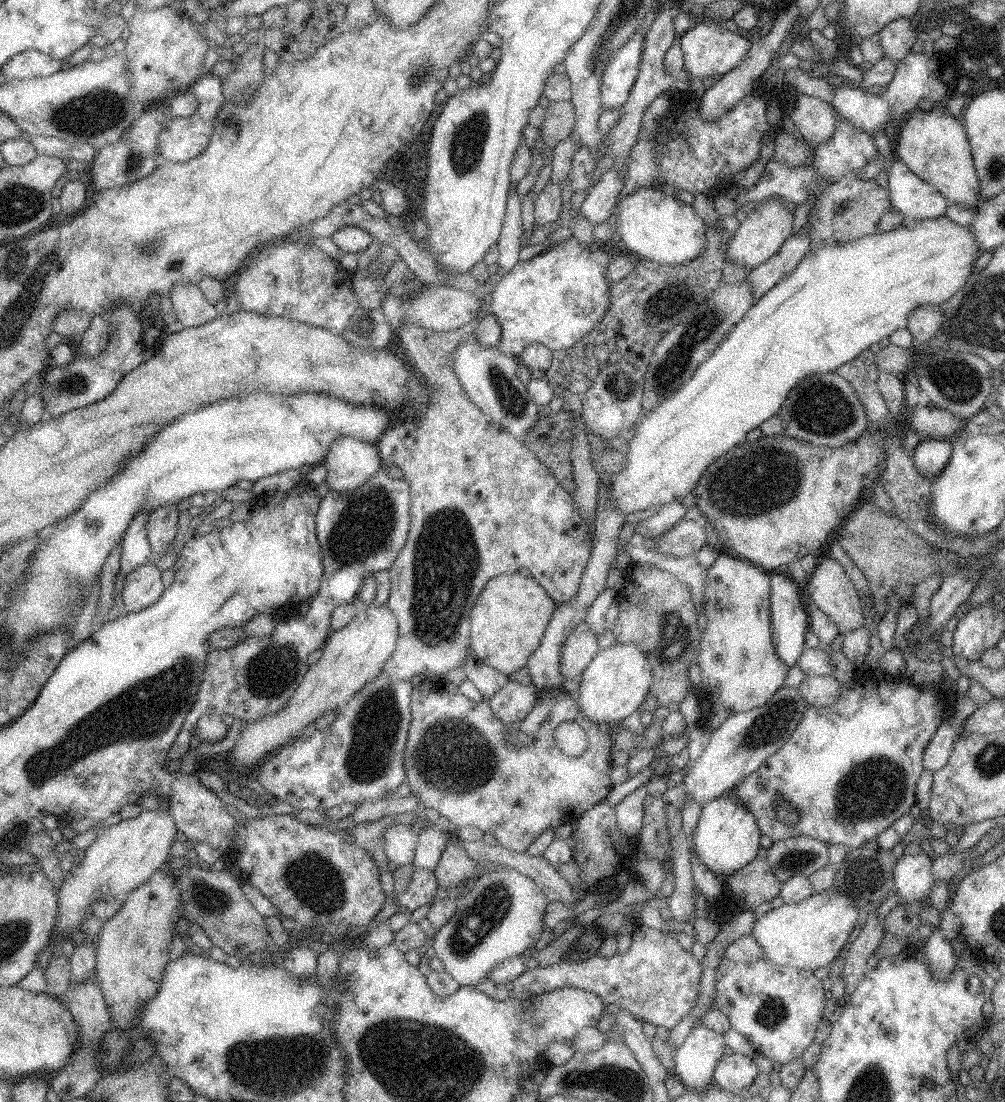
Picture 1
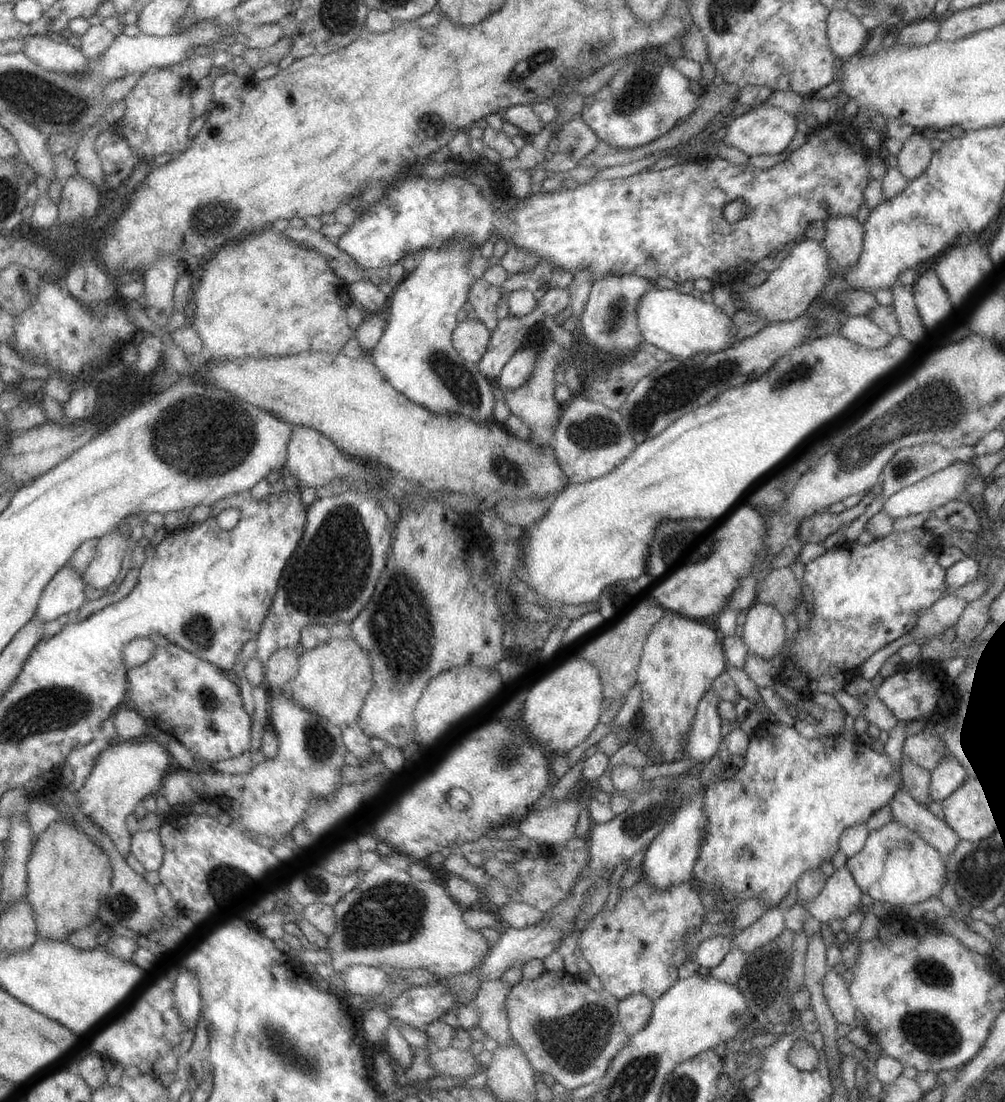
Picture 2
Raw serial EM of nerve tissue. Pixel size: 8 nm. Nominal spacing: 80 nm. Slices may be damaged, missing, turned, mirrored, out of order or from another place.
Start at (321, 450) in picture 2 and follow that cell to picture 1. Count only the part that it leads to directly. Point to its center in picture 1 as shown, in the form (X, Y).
(348, 463)

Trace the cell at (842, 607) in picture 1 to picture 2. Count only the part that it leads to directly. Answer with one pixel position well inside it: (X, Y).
(764, 631)

